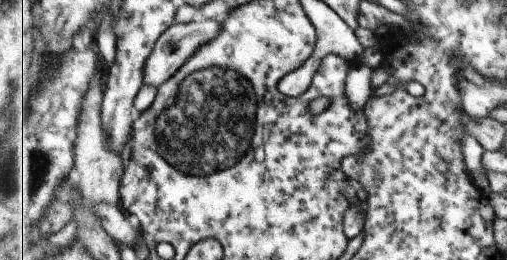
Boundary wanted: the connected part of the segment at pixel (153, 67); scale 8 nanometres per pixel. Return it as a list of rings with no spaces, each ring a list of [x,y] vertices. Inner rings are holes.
[[[205,19],[201,22],[189,22],[172,25],[156,42],[152,54],[146,62],[144,68],[144,84],[146,86],[154,86],[160,88],[164,82],[170,80],[178,70],[192,58],[192,54],[196,50],[200,50],[200,46],[204,43],[214,40],[218,34],[222,32],[222,21]]]

